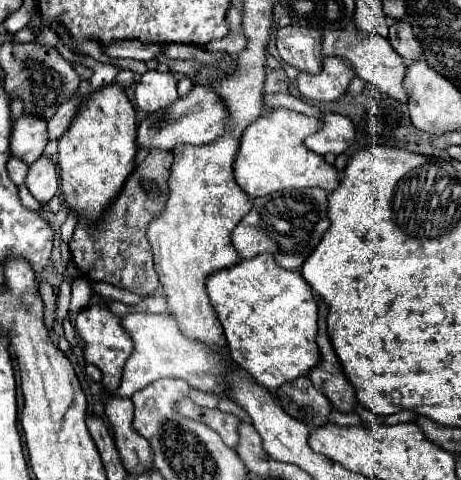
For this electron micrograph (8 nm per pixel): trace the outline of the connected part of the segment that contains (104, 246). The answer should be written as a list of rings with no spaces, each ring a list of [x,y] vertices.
[[[152,151],[146,159],[130,173],[118,197],[108,209],[90,225],[84,217],[78,217],[78,225],[70,239],[70,253],[80,275],[90,281],[110,283],[118,289],[152,295],[158,287],[158,275],[152,263],[152,247],[146,239],[146,229],[154,217],[158,217],[168,199],[168,175],[172,167],[172,153]]]

